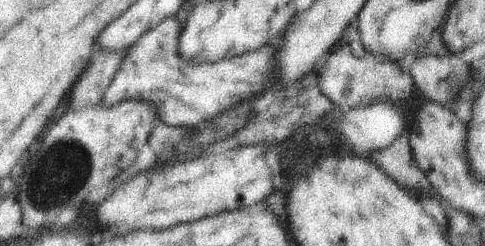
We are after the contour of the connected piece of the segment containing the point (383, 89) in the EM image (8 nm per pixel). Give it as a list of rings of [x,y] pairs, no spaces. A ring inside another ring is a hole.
[[[343,44],[333,50],[333,54],[329,56],[329,62],[321,62],[321,70],[319,70],[319,78],[301,78],[299,82],[307,86],[308,81],[321,84],[321,90],[325,96],[329,96],[335,104],[343,104],[343,106],[361,106],[361,104],[369,104],[369,100],[407,100],[411,98],[411,94],[415,92],[411,75],[403,76],[395,64],[391,62],[381,62],[376,56],[365,54],[363,58],[355,58],[351,54],[351,50]]]

